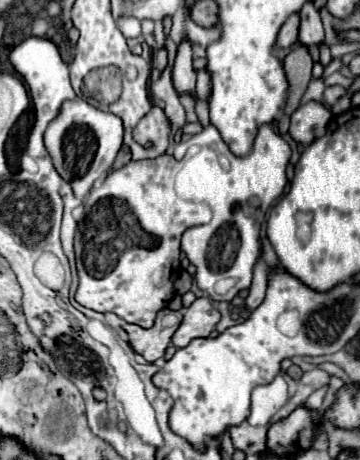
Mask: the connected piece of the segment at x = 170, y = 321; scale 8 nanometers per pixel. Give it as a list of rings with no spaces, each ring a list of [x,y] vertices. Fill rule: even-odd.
[[[162,309],[156,317],[156,323],[150,329],[142,329],[130,323],[122,323],[122,329],[128,333],[132,349],[140,353],[148,363],[156,363],[158,359],[164,357],[170,339],[174,331],[180,327],[180,323],[182,323],[180,311]]]

